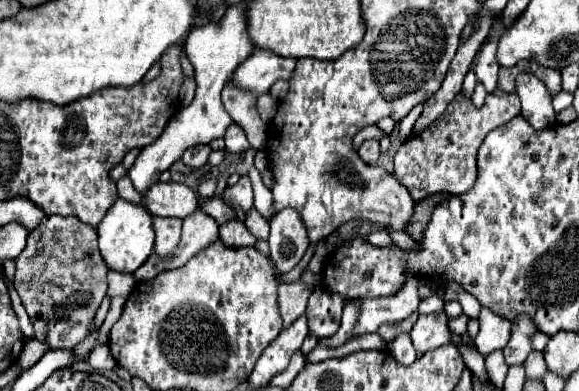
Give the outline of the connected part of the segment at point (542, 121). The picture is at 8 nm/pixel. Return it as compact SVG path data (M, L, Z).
M530 73L518 75L516 93L522 101L522 117L536 131L556 125L556 111L552 107L552 97L546 91L546 85L538 77Z

